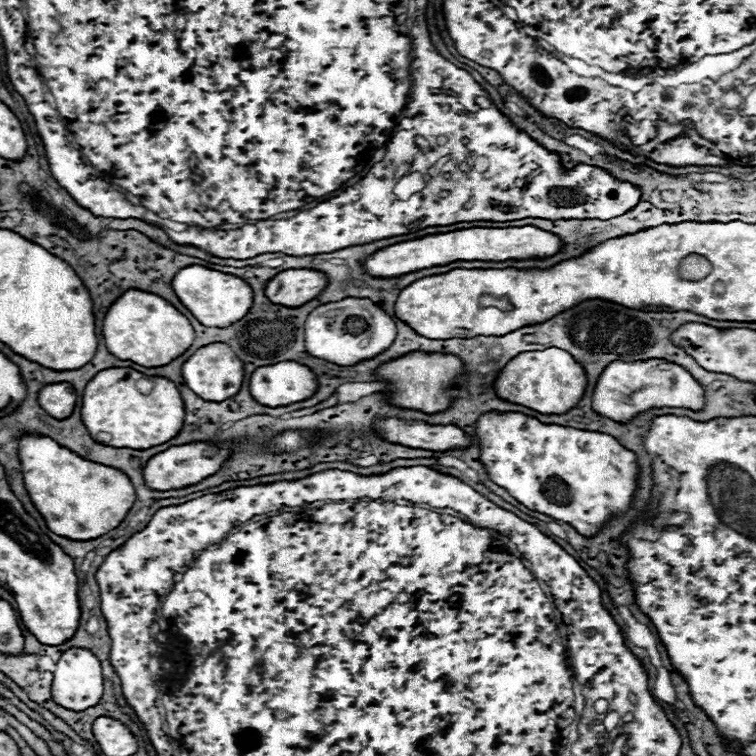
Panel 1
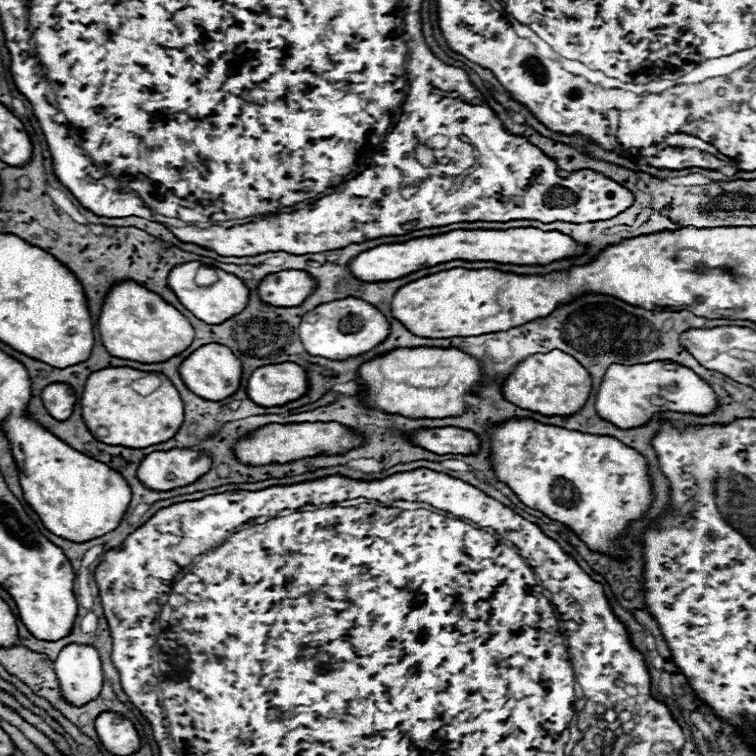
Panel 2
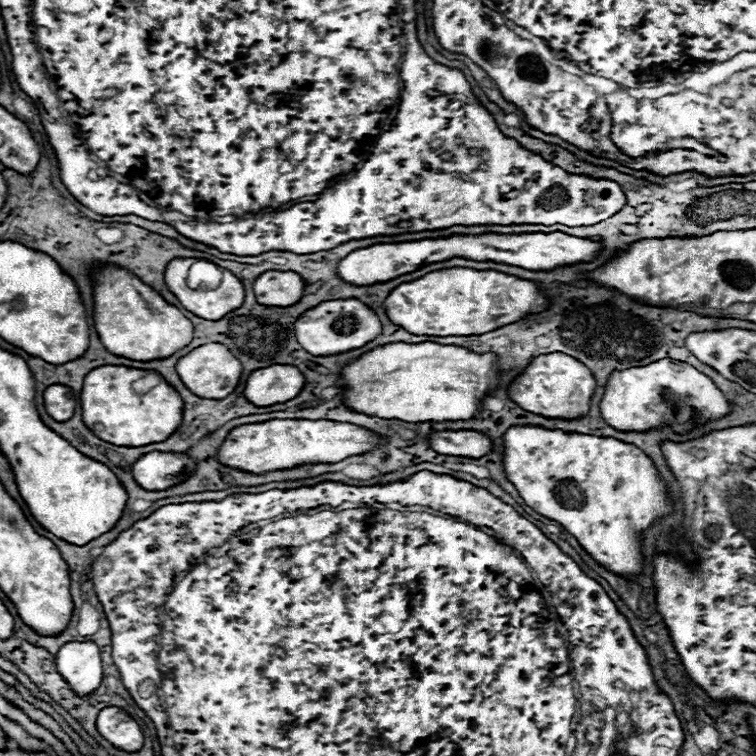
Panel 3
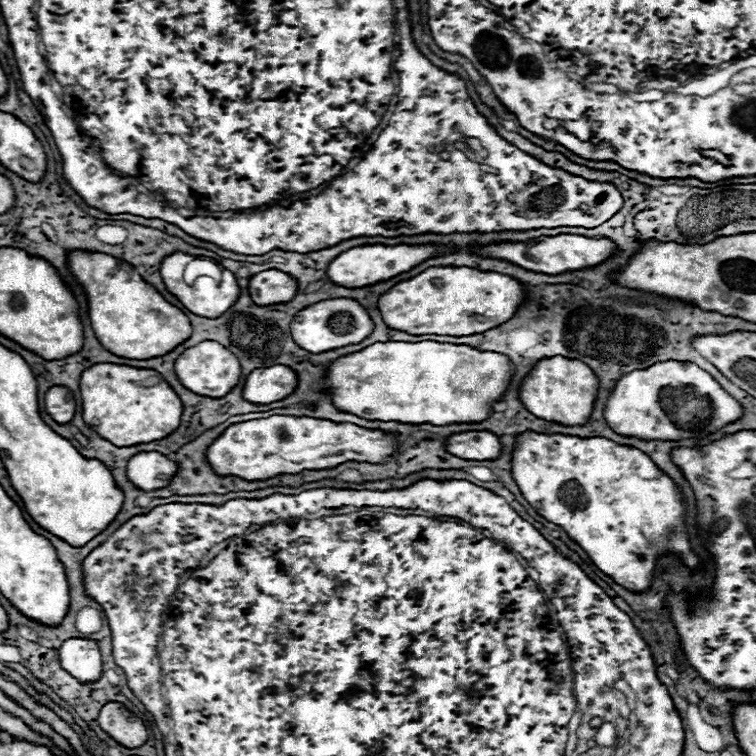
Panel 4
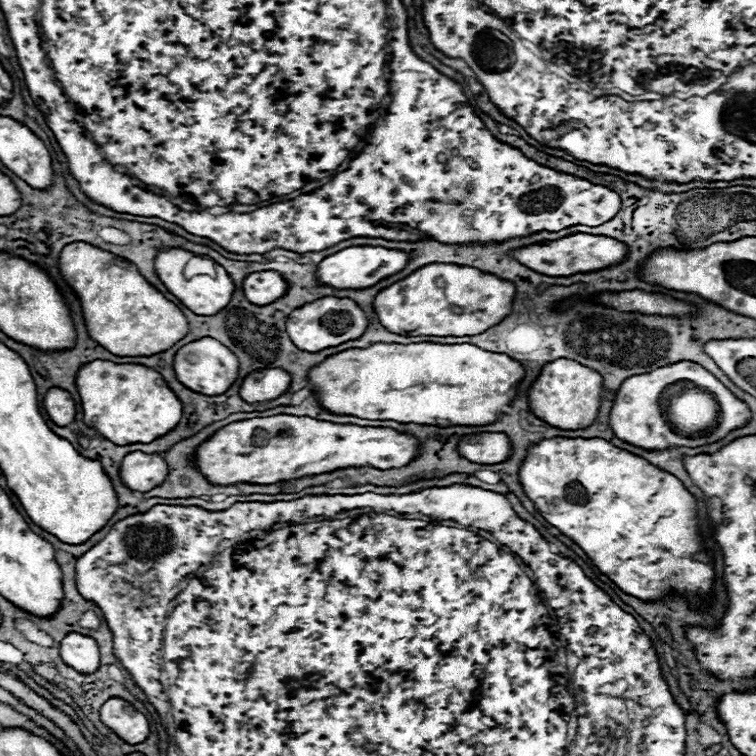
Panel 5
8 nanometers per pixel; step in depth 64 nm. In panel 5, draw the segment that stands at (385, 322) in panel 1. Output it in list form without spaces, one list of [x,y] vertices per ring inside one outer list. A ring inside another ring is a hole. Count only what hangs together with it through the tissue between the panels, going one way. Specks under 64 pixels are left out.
[[[326,296],[314,302],[308,302],[296,308],[286,320],[286,332],[296,348],[304,352],[320,352],[324,348],[332,348],[344,344],[348,340],[358,340],[368,328],[368,318],[362,308],[350,298],[334,298]]]

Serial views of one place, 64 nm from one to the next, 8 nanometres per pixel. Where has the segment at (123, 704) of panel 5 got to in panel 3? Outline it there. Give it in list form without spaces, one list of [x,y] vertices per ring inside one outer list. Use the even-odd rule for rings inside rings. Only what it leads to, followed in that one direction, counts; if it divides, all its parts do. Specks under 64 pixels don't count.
[[[104,708],[96,720],[98,732],[118,750],[136,752],[144,744],[140,726],[120,708]]]

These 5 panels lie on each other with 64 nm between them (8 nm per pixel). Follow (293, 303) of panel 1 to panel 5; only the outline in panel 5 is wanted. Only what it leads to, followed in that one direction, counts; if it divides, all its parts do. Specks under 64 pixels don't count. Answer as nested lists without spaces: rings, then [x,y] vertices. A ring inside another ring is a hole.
[[[274,270],[254,272],[244,280],[244,294],[252,304],[272,304],[274,300],[282,298],[286,290],[286,280]]]

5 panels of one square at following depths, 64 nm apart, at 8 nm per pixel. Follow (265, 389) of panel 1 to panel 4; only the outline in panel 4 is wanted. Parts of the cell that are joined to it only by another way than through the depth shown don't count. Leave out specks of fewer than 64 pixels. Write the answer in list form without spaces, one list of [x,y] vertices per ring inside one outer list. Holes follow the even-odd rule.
[[[276,364],[274,368],[258,368],[258,372],[250,372],[242,396],[252,404],[272,404],[290,396],[296,386],[296,372],[292,368],[282,368],[282,364]]]

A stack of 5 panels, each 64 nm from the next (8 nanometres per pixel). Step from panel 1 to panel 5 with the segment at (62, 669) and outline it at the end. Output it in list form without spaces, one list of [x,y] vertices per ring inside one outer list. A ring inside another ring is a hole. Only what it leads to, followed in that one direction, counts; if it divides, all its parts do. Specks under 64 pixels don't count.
[[[72,632],[60,642],[62,660],[82,674],[92,674],[100,668],[100,650],[94,638]]]

